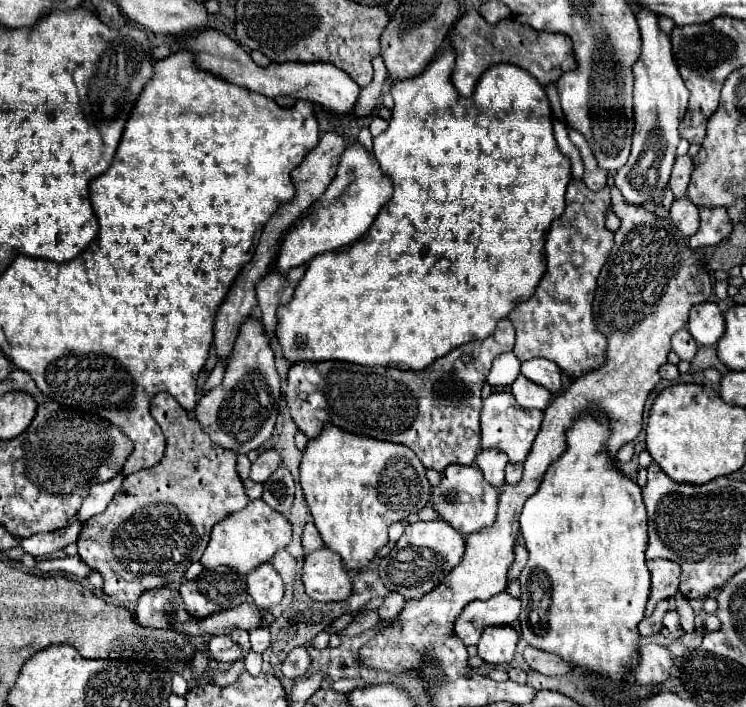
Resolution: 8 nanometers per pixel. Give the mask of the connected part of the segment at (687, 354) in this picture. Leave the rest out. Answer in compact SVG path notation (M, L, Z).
M687 329L677 331L671 339L671 345L673 345L673 351L679 355L679 359L683 361L691 361L697 353L697 343L693 341L693 337L689 337Z

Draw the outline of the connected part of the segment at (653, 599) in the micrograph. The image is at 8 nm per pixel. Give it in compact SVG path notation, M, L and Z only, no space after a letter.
M667 559L647 561L647 567L651 571L651 595L647 601L645 615L649 617L661 599L669 599L677 593L681 569L679 569L679 565L675 565L673 561L667 561Z

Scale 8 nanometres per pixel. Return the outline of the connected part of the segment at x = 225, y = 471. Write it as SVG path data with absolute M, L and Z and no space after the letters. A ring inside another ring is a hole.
M157 393L151 399L151 415L167 437L163 461L151 469L141 469L125 477L121 491L115 493L103 513L83 523L77 539L79 557L93 571L101 573L105 581L103 591L115 603L137 601L139 595L147 589L179 585L185 579L189 565L201 559L213 525L249 503L249 497L245 495L243 483L235 469L237 453L221 449L221 445L213 445L209 435L201 429L199 421L189 419L187 411L169 393Z

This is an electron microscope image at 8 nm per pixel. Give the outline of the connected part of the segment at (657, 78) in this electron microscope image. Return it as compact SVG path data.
M633 7L637 11L637 23L641 29L643 51L633 65L635 75L635 133L629 161L615 173L615 187L623 193L627 203L651 203L657 199L669 183L671 167L675 163L675 149L679 143L679 123L687 111L689 91L677 71L671 41L657 27L657 15L647 9Z

